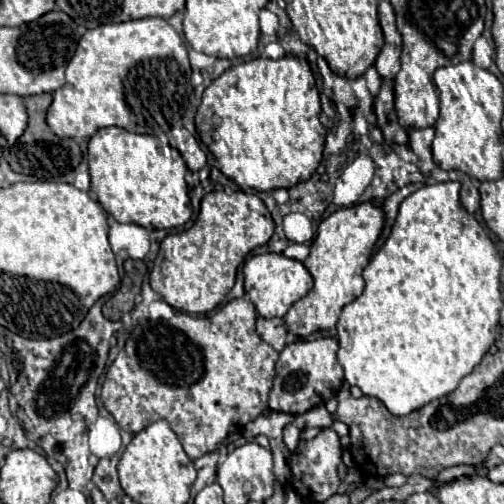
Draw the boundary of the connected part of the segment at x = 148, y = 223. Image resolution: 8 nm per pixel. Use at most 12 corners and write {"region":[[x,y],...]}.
{"region":[[117,126],[89,140],[91,190],[147,230],[191,214],[166,135]]}

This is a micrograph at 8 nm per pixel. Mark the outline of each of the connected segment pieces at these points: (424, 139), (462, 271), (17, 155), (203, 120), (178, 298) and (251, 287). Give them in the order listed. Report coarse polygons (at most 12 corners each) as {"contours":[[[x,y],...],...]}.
{"contours":[[[409,128],[409,146],[421,160],[421,172],[435,168],[429,128]],[[459,182],[401,202],[341,310],[345,380],[407,416],[495,342]],[[51,94],[25,96],[29,126],[11,168],[55,180],[81,162],[75,140],[45,122]],[[255,58],[195,126],[241,188],[293,188],[325,146],[307,60]],[[211,192],[149,274],[175,310],[207,314],[273,236],[259,196]],[[283,254],[251,256],[245,294],[263,318],[285,316],[313,288]]]}

